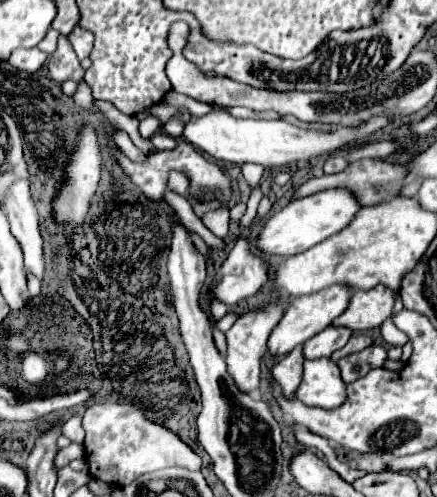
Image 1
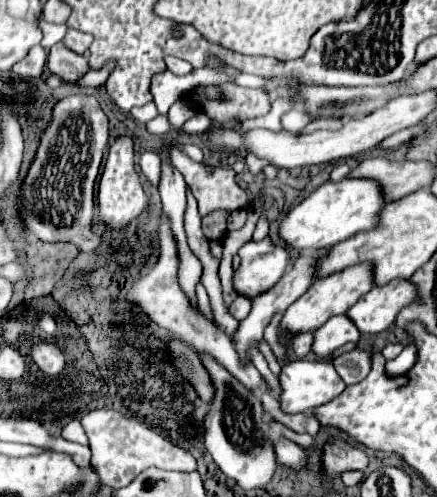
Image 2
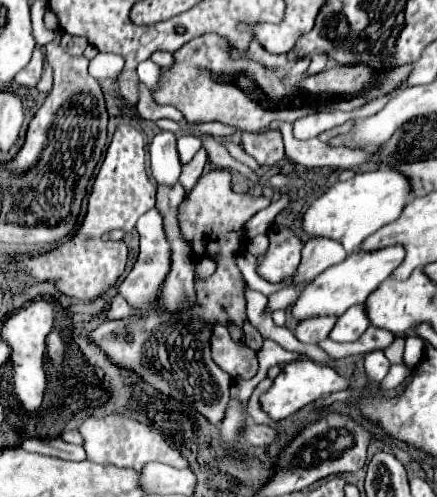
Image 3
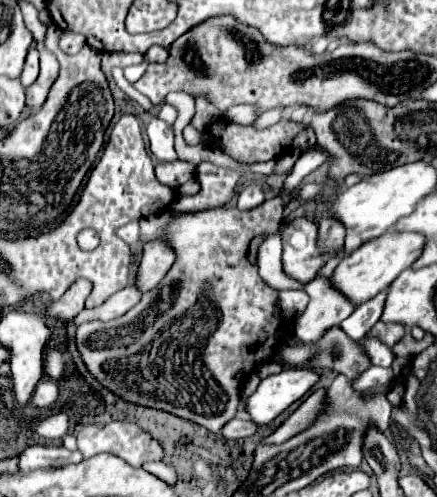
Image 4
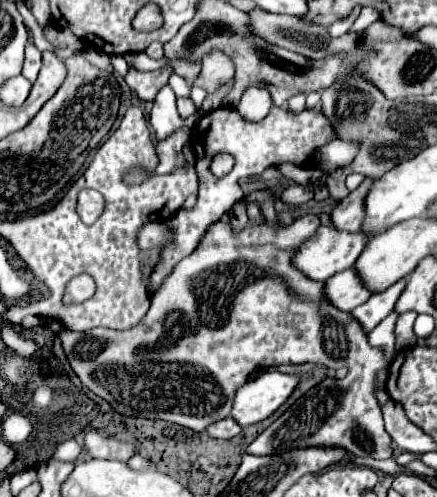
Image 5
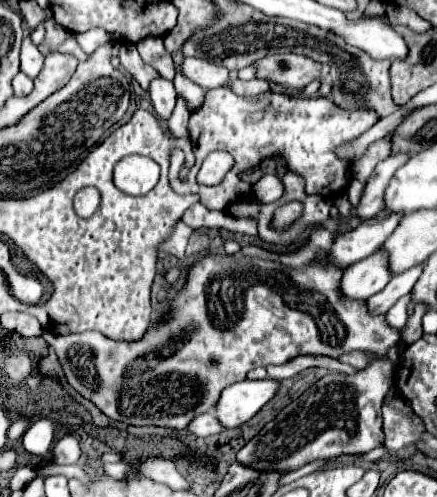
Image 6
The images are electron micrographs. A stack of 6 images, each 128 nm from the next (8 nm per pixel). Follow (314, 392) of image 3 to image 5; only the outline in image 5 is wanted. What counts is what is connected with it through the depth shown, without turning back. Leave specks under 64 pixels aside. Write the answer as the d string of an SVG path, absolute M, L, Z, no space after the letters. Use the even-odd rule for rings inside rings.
M264 372L256 380L242 384L232 402L230 416L240 426L256 424L268 418L296 388L298 376L282 372Z

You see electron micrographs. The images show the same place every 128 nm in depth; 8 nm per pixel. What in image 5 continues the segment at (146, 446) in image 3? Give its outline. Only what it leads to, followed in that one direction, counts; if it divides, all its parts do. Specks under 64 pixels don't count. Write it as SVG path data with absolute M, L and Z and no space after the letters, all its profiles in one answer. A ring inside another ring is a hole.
M90 430L84 438L86 450L92 458L104 458L104 460L120 460L126 462L130 456L134 456L134 446L100 436L98 430Z

